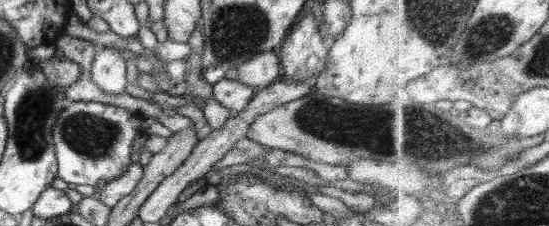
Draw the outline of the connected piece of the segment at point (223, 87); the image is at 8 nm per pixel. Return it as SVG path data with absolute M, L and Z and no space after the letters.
M226 78L212 84L212 87L213 97L232 112L232 117L241 115L242 109L247 107L256 91L255 88L245 85L245 83Z

